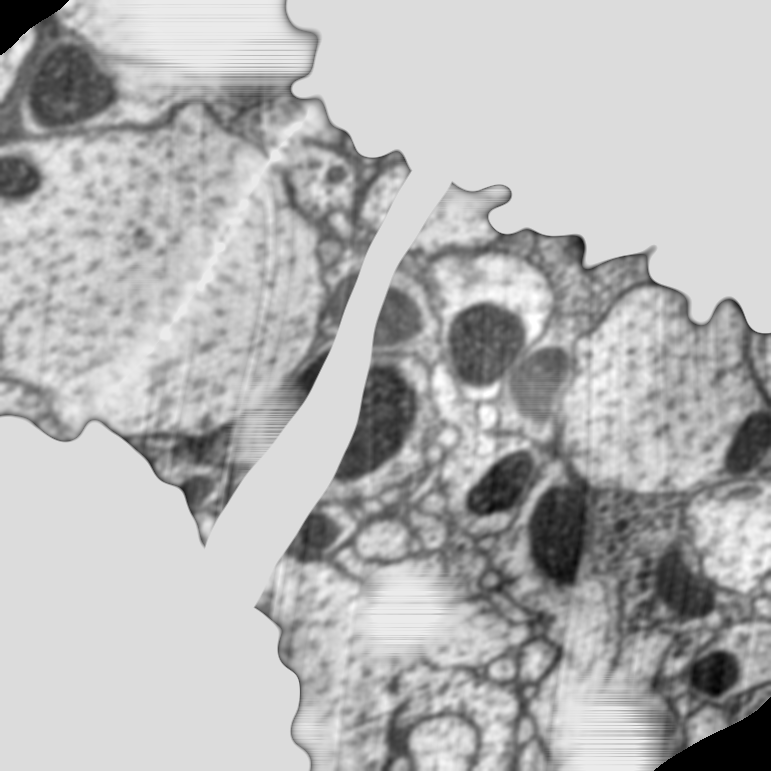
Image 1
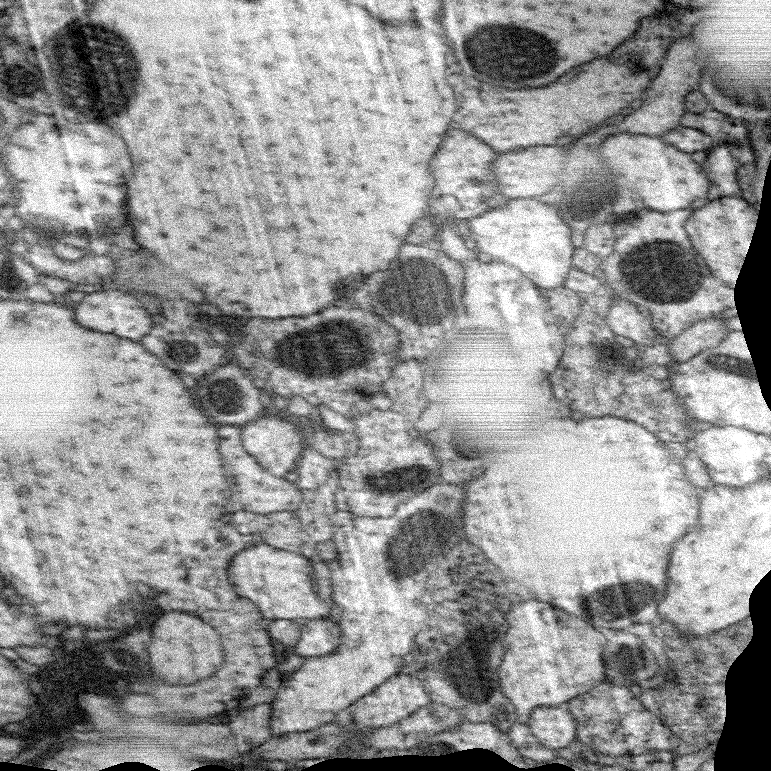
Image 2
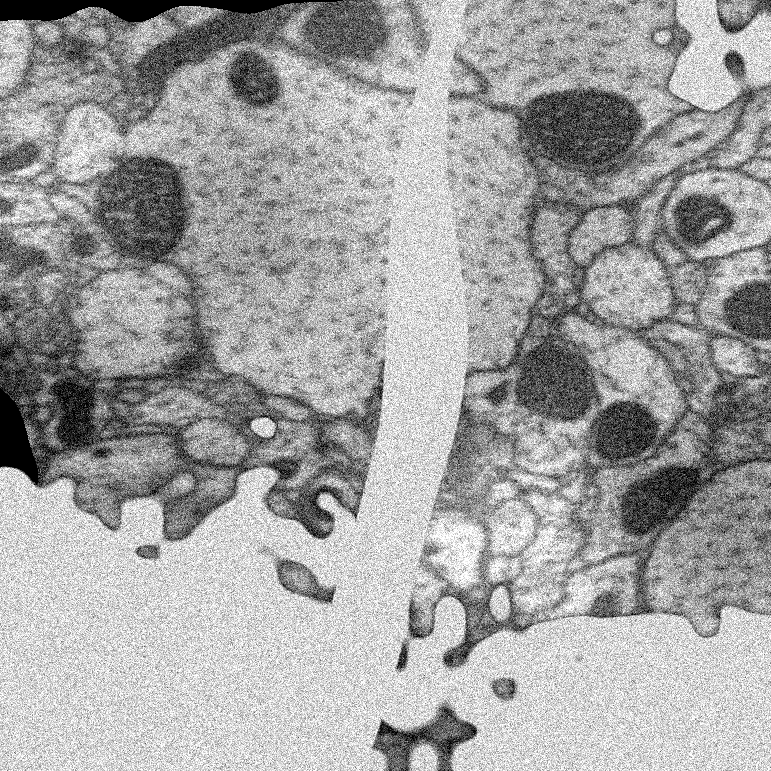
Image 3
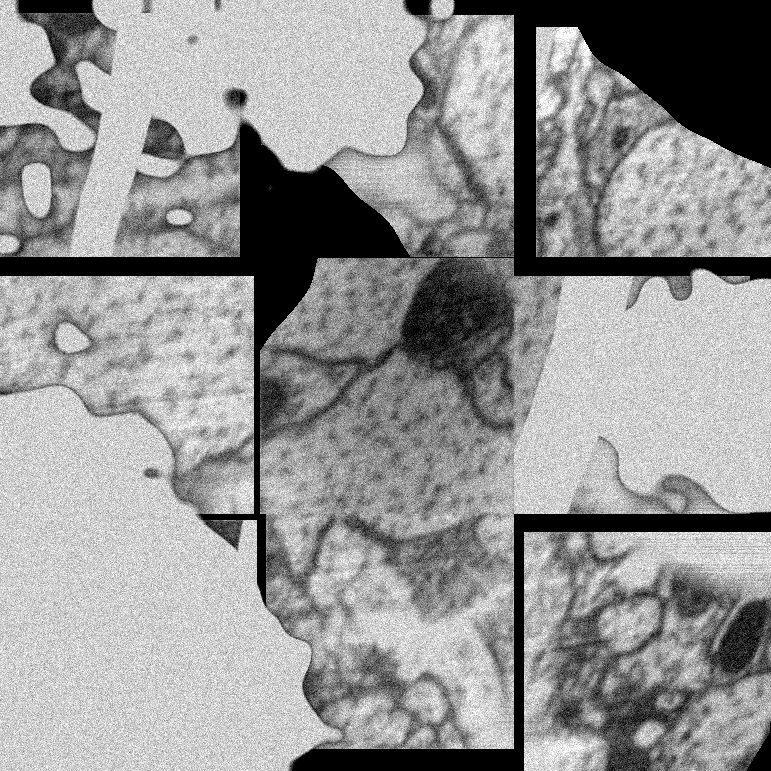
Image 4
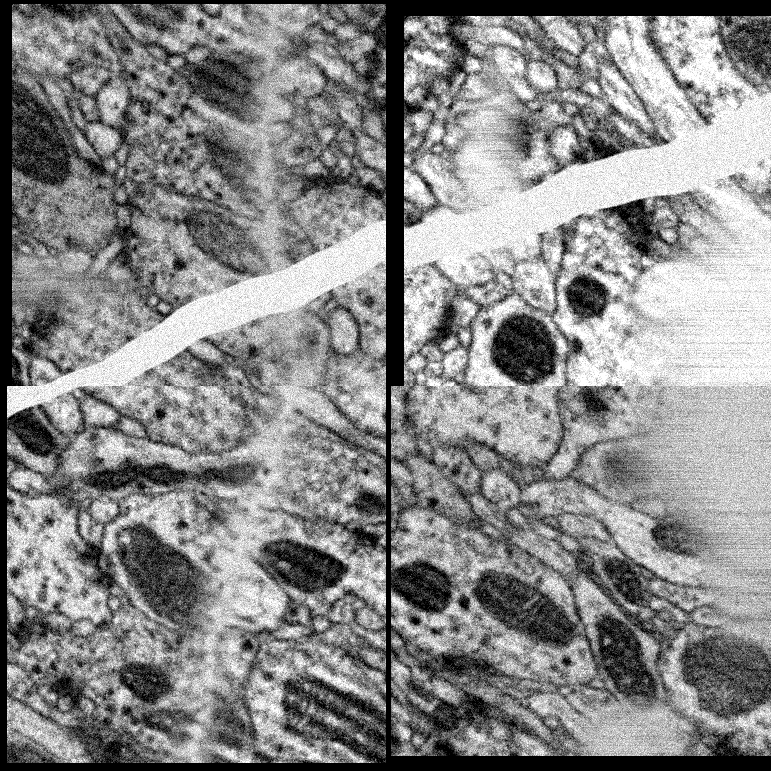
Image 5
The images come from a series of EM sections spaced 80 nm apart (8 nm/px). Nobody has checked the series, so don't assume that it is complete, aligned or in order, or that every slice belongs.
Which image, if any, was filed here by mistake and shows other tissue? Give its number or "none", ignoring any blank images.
5

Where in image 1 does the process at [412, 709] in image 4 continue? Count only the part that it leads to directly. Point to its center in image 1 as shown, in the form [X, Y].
[536, 658]

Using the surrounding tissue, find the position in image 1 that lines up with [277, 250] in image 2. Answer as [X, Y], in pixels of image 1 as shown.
[221, 353]

